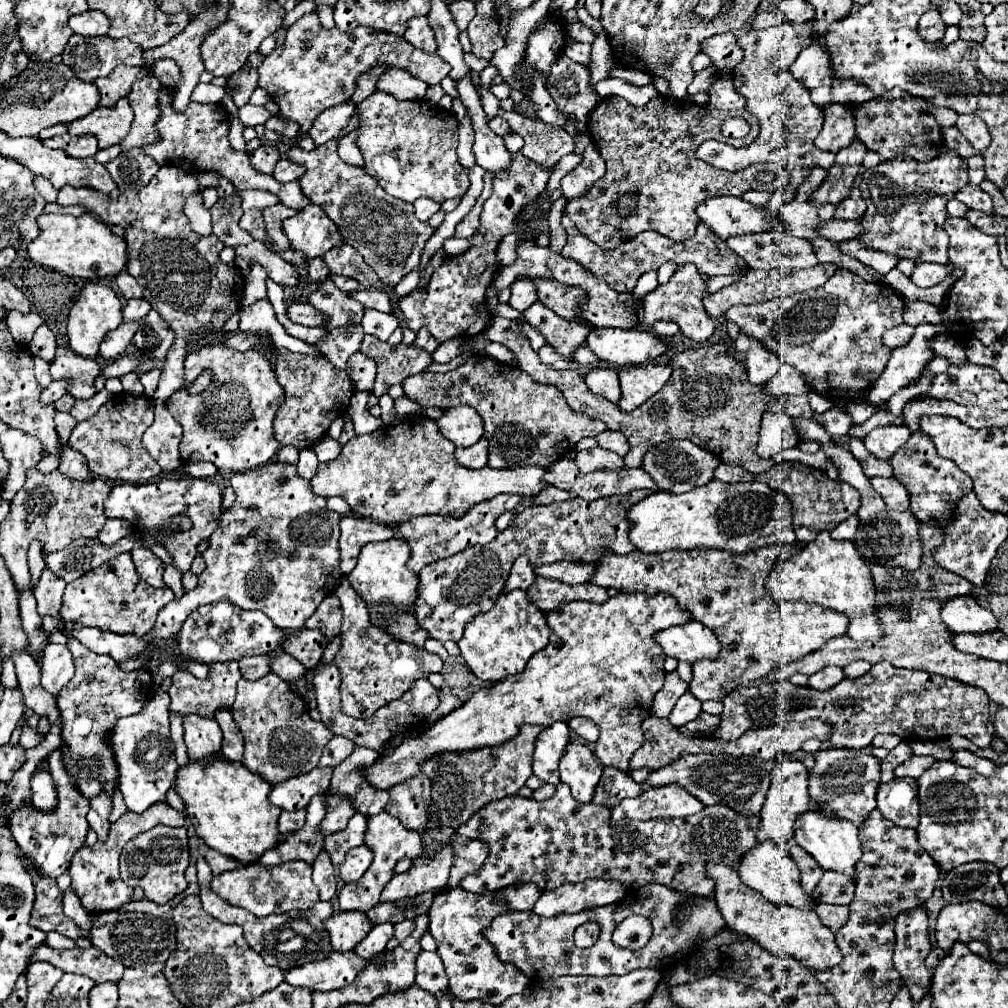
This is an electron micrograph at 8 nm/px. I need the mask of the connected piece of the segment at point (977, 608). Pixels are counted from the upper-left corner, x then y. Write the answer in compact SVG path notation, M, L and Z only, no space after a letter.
M962 596L962 598L948 598L942 602L942 622L948 626L952 634L962 634L962 632L990 632L998 628L996 616L980 606L972 596Z

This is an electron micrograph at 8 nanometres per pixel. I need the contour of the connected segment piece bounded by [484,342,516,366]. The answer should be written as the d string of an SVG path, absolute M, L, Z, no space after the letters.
M490 342L490 344L484 348L484 352L486 352L486 356L492 356L492 358L498 360L498 362L506 362L506 364L510 364L510 366L516 366L516 358L514 358L514 354L512 354L506 346L496 346L494 342Z

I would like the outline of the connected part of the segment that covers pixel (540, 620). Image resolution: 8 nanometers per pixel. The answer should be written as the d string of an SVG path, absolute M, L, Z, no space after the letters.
M512 590L500 594L494 608L486 614L478 614L472 622L466 624L464 636L458 642L460 654L470 666L470 670L486 682L498 682L510 674L524 670L532 654L540 652L548 644L550 628L538 606L526 600L524 590Z

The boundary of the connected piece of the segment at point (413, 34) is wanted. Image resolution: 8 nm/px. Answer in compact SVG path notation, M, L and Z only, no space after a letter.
M410 18L404 38L412 46L416 46L424 52L436 52L436 38L434 38L434 32L430 30L426 18Z

